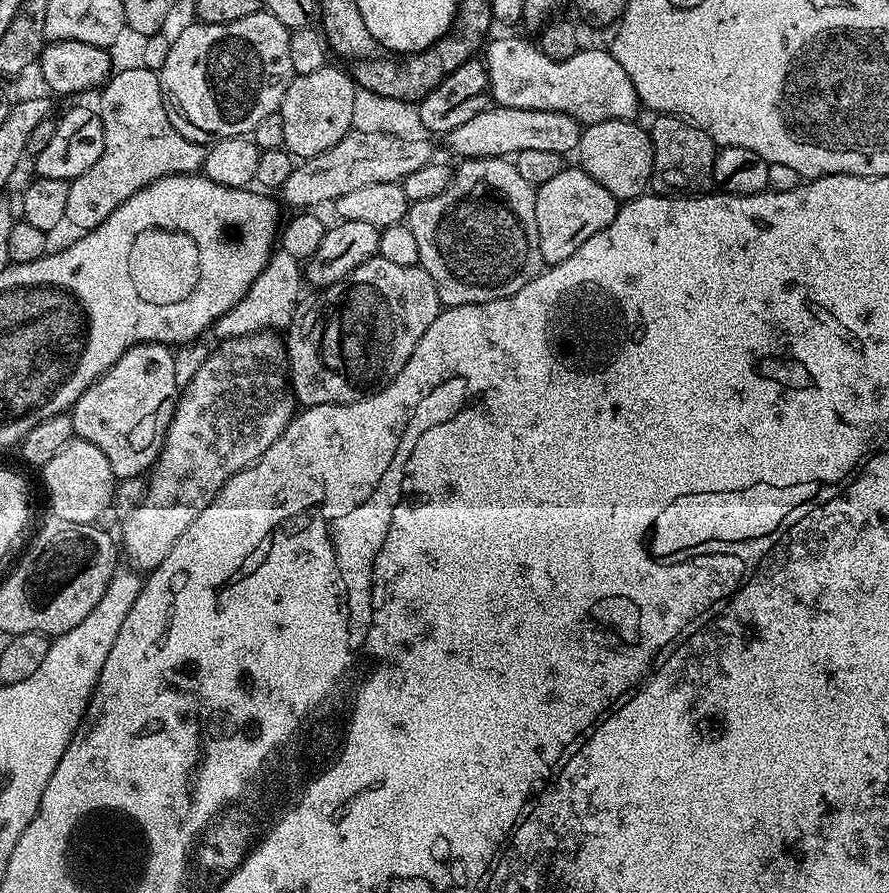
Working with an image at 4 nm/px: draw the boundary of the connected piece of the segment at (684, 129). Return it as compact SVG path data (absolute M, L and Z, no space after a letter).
M657 115L650 127L652 138L651 191L658 196L703 196L713 191L712 175L718 146L698 126L680 116Z

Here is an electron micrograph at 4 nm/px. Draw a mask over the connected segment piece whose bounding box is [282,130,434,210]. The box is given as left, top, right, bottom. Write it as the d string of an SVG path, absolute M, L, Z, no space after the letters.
M351 131L345 134L338 143L334 146L330 146L330 150L322 150L322 154L317 156L309 156L307 158L301 159L299 163L295 165L290 174L290 178L286 178L282 189L282 195L284 195L283 203L290 207L296 208L292 210L316 210L319 209L319 204L331 205L338 198L342 198L342 194L350 194L350 190L358 190L361 186L371 186L373 182L403 182L410 174L414 174L414 170L422 170L422 166L433 163L434 156L432 156L432 140L431 139L403 139L398 138L394 134L388 133L362 133L358 131Z

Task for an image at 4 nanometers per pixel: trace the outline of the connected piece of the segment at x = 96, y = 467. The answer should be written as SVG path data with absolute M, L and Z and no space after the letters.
M73 438L61 452L50 458L50 462L44 464L42 475L44 488L48 491L48 504L52 507L51 515L66 522L96 524L98 514L114 504L114 493L118 488L116 475L110 470L110 462L106 462L106 454L90 442Z

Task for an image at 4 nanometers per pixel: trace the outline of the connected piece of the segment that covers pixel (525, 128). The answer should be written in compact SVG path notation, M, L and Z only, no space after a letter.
M489 106L483 112L474 114L470 122L454 126L446 134L448 148L456 158L486 158L487 156L515 157L522 150L550 150L550 154L567 157L580 146L582 125L570 114L554 110L522 110L521 108L502 108Z

